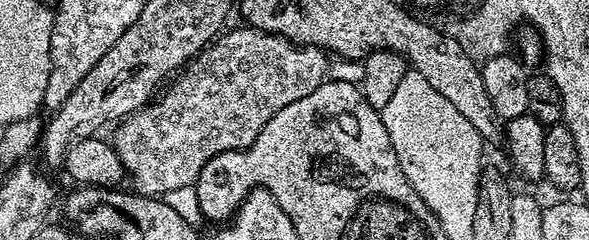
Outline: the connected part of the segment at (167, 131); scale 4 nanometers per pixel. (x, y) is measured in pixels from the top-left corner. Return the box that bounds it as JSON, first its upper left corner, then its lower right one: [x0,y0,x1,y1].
[111,24,330,196]

